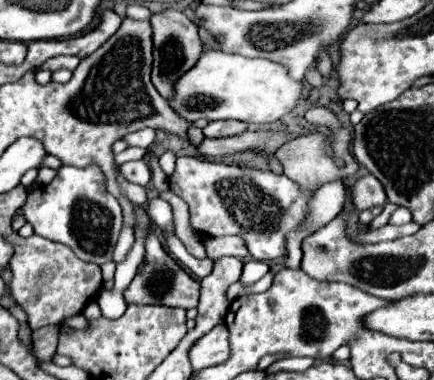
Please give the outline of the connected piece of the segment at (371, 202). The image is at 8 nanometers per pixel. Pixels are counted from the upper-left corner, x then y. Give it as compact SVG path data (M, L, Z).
M366 174L364 178L358 178L352 184L352 194L354 194L354 210L360 214L362 210L368 210L370 206L384 206L386 204L386 194L378 178L372 174Z

